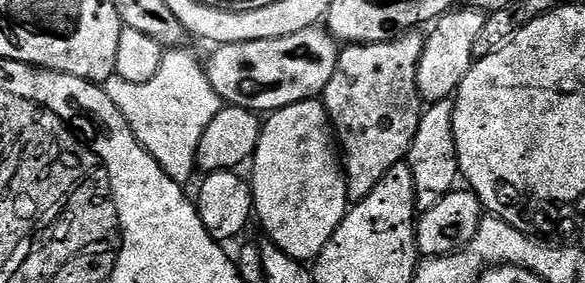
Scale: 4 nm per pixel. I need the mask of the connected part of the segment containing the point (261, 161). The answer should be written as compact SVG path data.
M306 99L268 114L250 167L253 211L268 240L290 259L318 259L349 210L347 176L322 102Z

